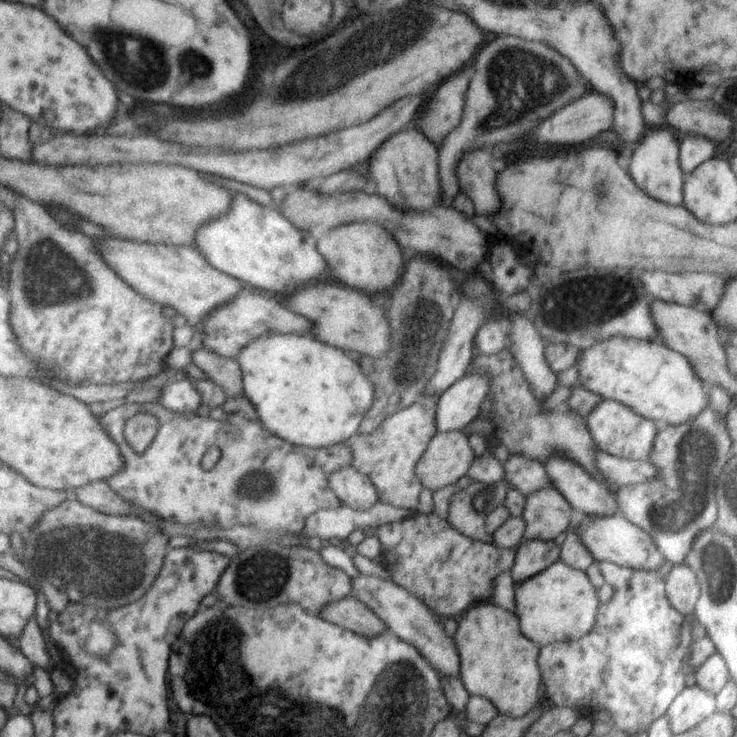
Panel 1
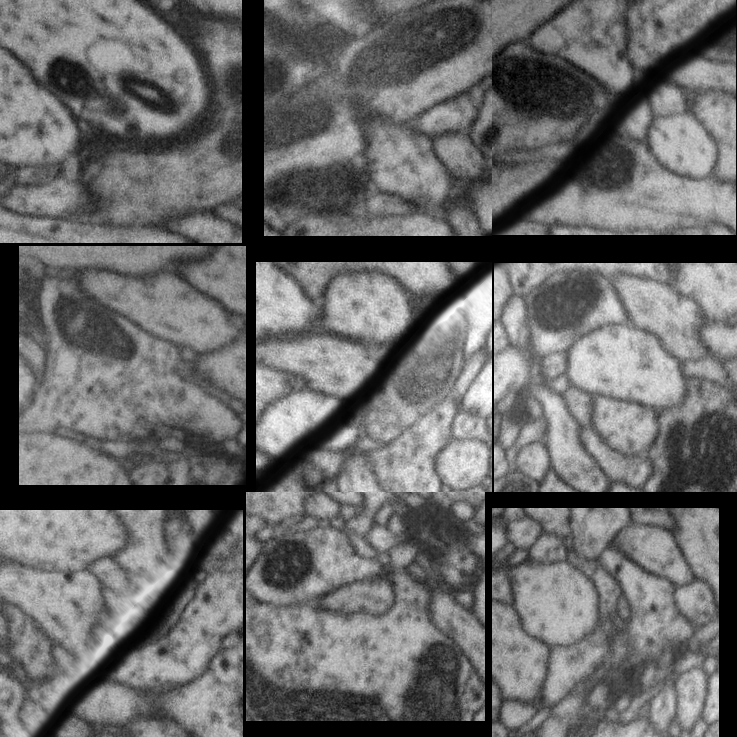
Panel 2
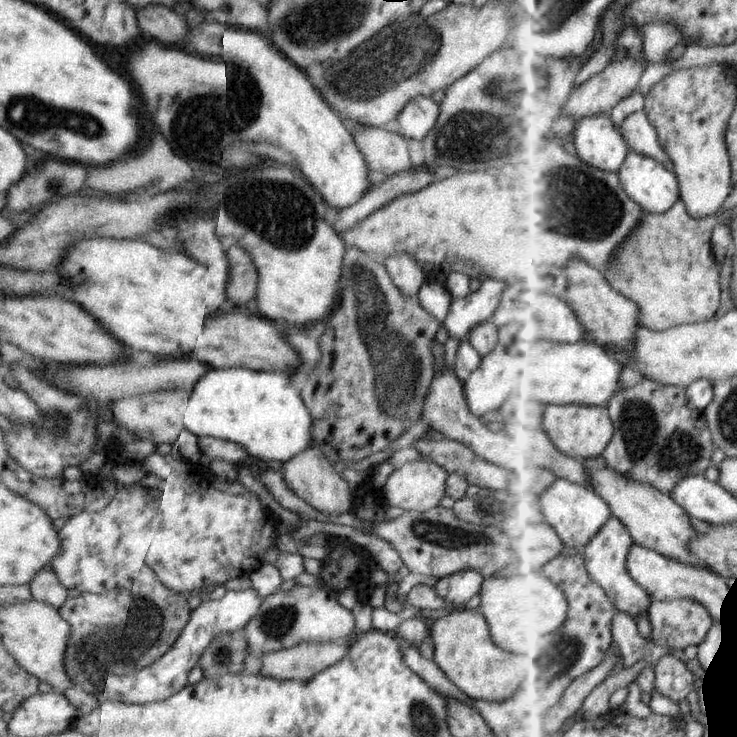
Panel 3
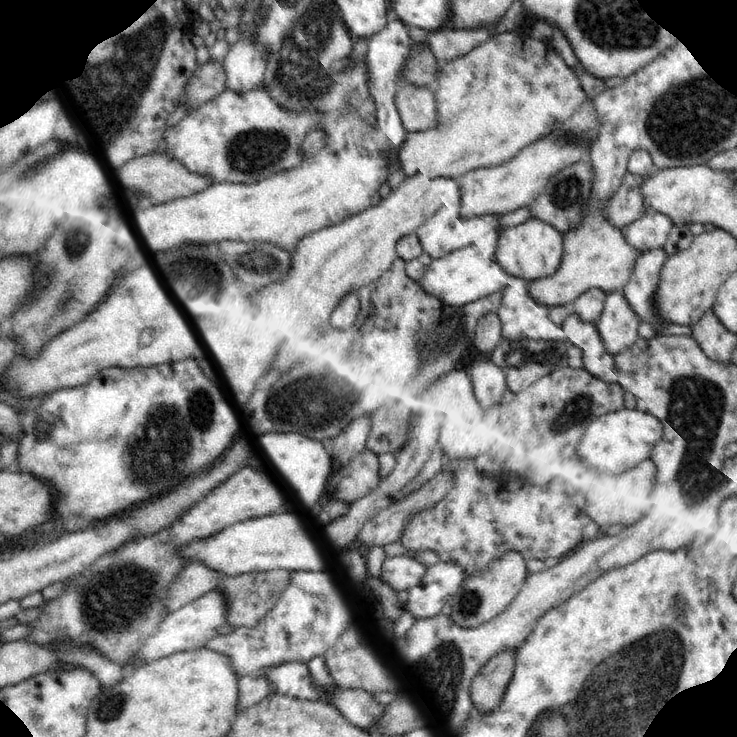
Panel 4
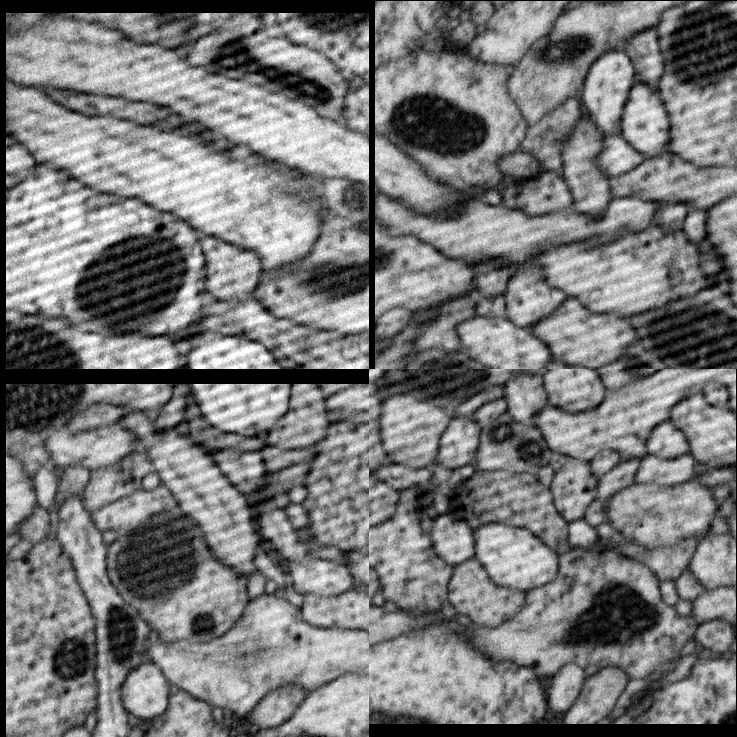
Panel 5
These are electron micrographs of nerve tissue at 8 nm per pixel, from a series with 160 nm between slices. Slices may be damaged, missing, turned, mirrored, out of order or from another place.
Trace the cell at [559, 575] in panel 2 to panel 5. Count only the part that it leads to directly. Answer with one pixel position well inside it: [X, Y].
[517, 560]

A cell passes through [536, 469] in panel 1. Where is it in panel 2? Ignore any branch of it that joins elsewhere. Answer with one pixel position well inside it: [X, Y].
[535, 461]

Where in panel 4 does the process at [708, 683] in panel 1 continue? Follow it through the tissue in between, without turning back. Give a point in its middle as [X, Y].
[696, 194]

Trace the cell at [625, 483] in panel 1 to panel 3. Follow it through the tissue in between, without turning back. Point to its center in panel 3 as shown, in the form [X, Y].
[445, 409]

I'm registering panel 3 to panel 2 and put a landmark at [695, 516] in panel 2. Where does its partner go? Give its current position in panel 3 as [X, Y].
[679, 522]

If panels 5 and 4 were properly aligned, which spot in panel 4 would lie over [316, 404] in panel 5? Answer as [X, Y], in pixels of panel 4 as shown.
[338, 446]

